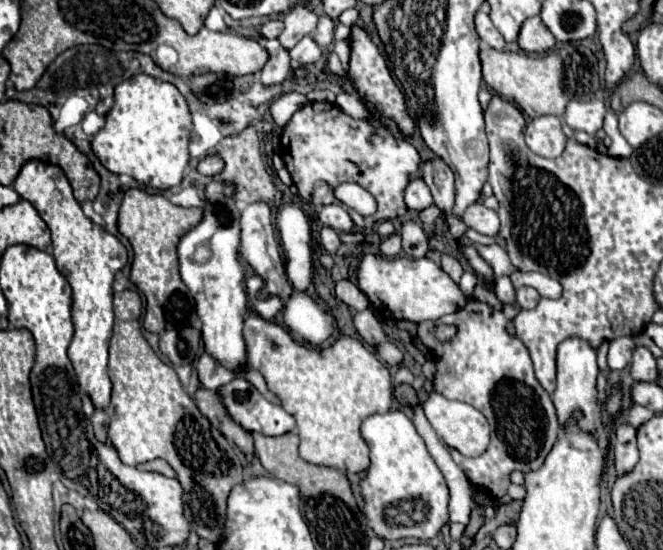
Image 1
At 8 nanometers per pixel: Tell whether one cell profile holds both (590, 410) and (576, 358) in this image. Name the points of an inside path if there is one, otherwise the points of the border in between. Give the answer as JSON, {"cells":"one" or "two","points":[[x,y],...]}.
{"cells":"one","points":[[577,384]]}

